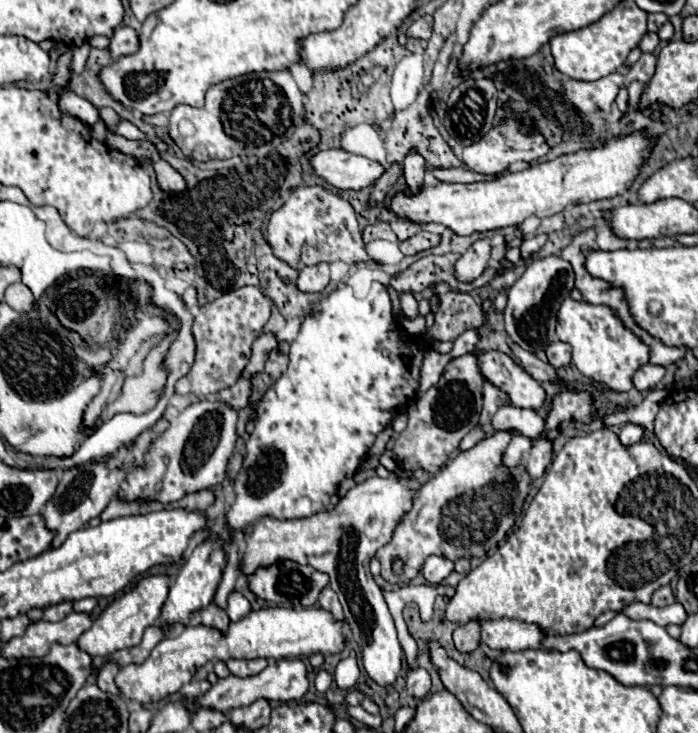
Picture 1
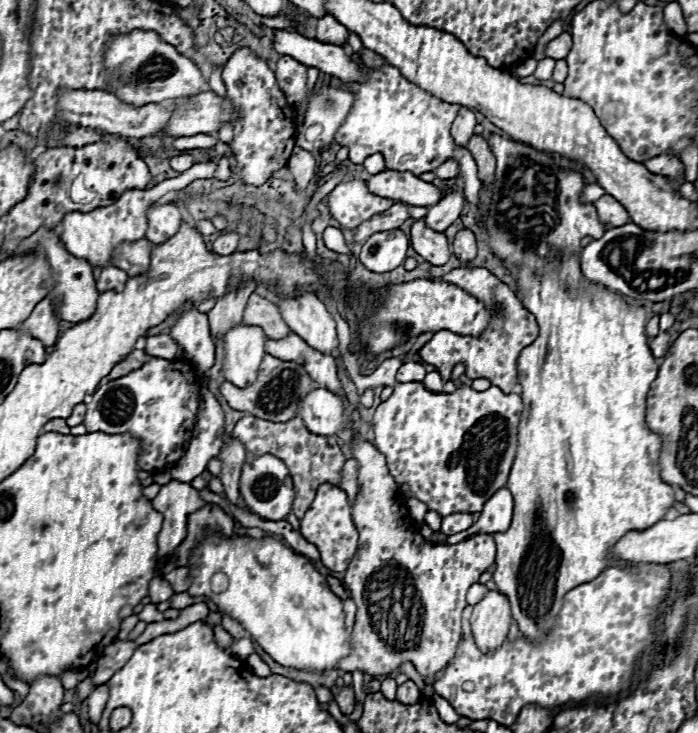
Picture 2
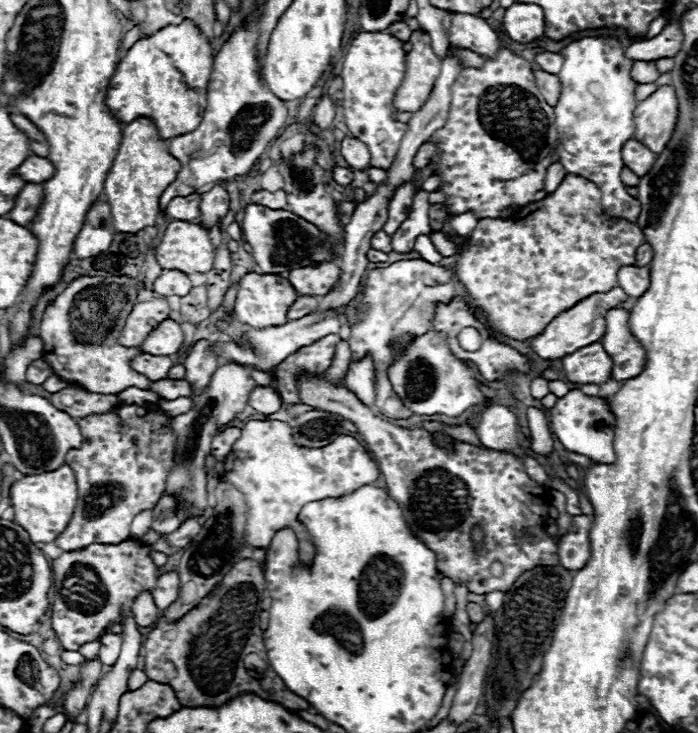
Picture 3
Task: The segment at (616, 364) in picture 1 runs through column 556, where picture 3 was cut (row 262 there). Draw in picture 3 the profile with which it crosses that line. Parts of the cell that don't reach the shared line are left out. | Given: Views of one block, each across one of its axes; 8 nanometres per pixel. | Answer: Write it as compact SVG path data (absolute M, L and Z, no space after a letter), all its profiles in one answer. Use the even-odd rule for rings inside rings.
M334 260L324 264L310 264L304 268L296 268L290 272L290 282L300 294L310 296L324 296L324 292L332 290L332 284L337 284L340 278L340 269Z

